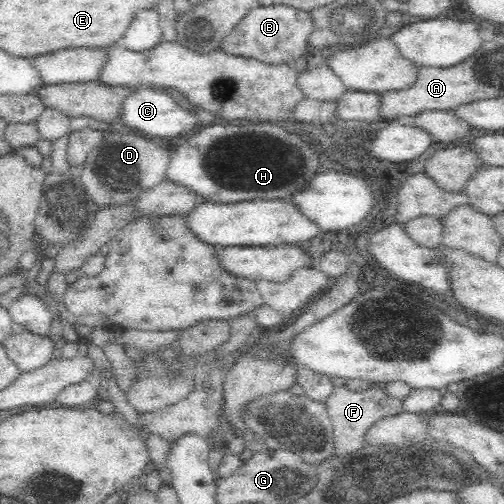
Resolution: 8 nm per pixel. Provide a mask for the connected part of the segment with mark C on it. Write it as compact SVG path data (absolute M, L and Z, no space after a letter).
M136 88L132 94L128 94L124 98L124 102L121 103L121 116L117 124L130 126L140 135L148 134L148 136L158 136L158 138L172 138L182 132L198 128L196 113L179 106L168 93L150 90L150 88Z

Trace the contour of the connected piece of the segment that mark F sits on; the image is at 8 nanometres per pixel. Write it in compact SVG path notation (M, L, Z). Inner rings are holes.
M369 382L370 386L366 390L352 391L346 387L346 383L340 387L334 387L332 394L328 396L325 402L327 414L333 424L333 435L335 442L335 451L333 454L351 454L353 451L364 447L364 434L366 430L375 422L386 417L400 416L404 414L403 395L399 398L391 396L386 389L386 384L382 382Z

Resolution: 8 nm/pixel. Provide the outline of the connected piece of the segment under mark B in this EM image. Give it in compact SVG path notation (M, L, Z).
M286 5L258 6L250 9L236 28L224 38L220 50L229 55L253 58L265 65L279 65L312 52L308 37L314 29L315 19L311 12Z

